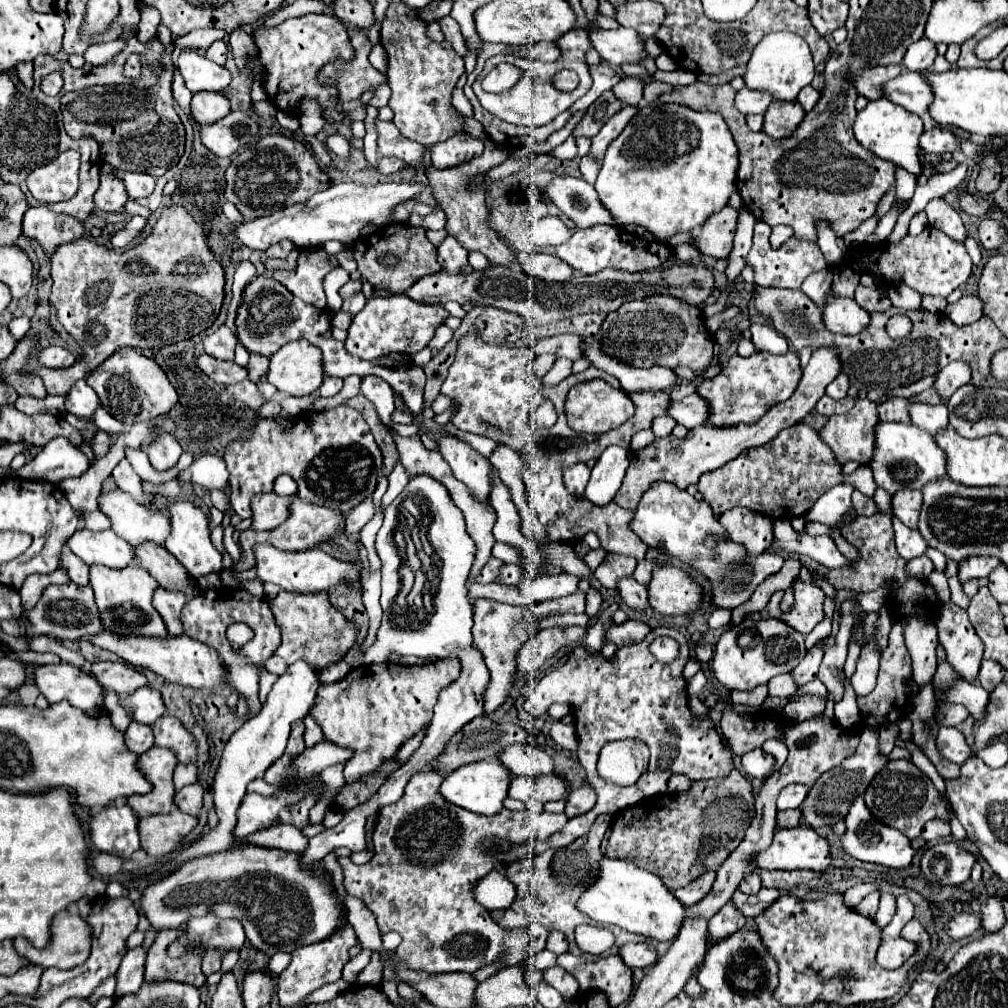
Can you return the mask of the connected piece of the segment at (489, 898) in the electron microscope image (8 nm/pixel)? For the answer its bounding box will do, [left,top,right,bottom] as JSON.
[473,871,515,909]

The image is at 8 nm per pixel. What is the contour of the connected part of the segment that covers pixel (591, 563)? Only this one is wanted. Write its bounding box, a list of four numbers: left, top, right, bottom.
[583,549,607,571]

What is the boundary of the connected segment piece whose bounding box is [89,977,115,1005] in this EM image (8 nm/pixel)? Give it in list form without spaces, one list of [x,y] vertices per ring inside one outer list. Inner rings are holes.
[[[109,977],[105,983],[101,983],[97,989],[95,989],[97,993],[93,993],[89,999],[93,1001],[93,1005],[97,1003],[97,999],[99,997],[113,997],[113,993],[115,993],[115,977]]]

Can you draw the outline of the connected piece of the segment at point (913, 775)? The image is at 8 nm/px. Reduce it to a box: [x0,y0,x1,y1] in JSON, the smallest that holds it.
[863,759,951,841]

